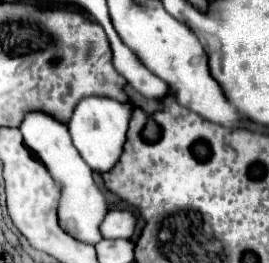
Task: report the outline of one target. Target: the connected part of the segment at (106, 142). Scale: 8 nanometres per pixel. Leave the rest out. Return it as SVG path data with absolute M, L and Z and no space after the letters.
M88 96L88 98L80 100L80 104L76 106L76 110L68 122L68 130L70 130L72 142L78 148L80 156L86 160L86 164L92 170L108 172L118 162L134 108L136 106L132 102L118 102L118 100L112 100L106 96Z

